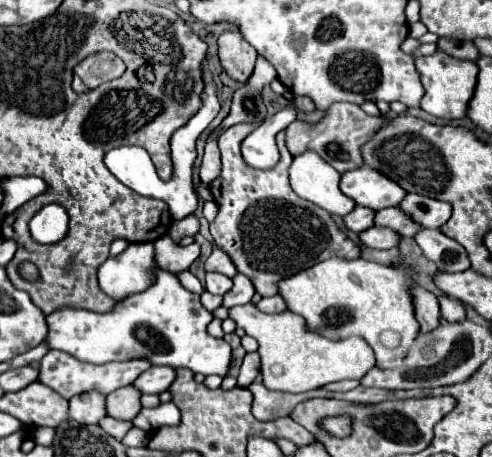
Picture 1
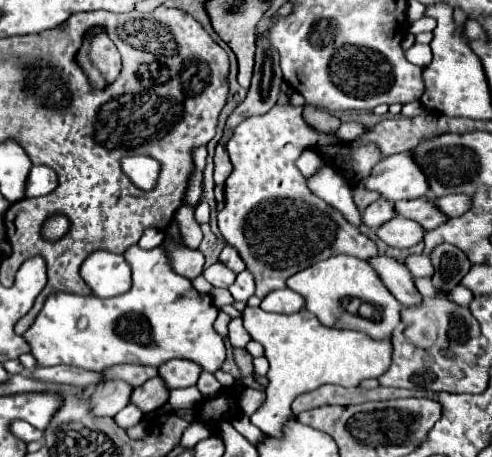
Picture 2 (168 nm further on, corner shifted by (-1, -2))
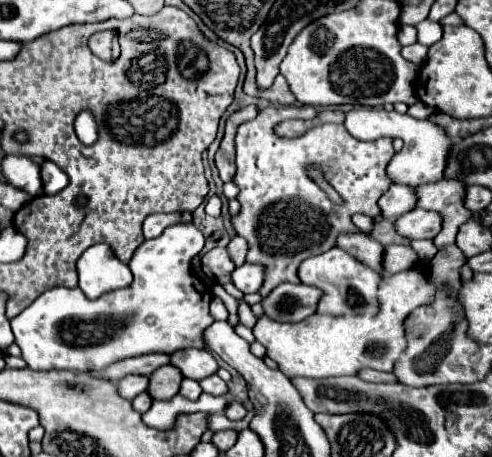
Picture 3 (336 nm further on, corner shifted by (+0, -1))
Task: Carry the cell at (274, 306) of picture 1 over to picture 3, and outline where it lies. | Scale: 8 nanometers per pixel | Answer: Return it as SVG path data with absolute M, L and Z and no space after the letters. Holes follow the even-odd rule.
M282 283L266 299L262 299L264 313L278 321L302 321L306 315L316 311L320 291L316 287L306 287L302 283Z

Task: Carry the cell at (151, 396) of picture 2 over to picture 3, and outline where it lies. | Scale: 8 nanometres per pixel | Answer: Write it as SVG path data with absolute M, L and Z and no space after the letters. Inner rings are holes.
M164 365L160 367L158 371L154 371L150 375L150 383L148 383L148 395L152 399L172 399L178 389L180 389L180 381L182 381L182 375L176 367L170 367L170 365Z

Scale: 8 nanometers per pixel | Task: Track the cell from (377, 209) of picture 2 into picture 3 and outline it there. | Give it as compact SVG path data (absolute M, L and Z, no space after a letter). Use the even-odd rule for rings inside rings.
M392 185L380 199L378 199L380 215L384 219L388 217L400 217L414 209L414 189L406 185Z

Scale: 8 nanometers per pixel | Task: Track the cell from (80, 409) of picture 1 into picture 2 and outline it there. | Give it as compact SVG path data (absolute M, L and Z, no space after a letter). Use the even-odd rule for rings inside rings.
M107 380L95 388L91 394L93 414L95 416L115 416L129 404L131 398L131 384L123 380Z

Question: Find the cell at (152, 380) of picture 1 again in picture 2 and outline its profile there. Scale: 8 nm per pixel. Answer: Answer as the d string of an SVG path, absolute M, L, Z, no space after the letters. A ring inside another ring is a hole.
M169 360L163 366L159 366L159 376L163 376L167 388L187 388L195 386L199 380L199 374L203 368L191 360Z

